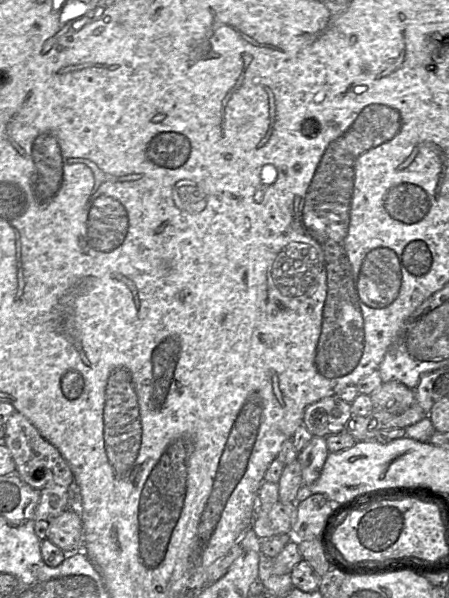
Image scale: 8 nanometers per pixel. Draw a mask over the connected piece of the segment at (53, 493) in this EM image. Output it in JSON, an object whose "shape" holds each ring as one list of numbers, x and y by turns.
{"shape":[[53,487,40,490,40,500,35,509,34,531,42,541,47,539,47,530,53,519,69,508,68,487]]}

